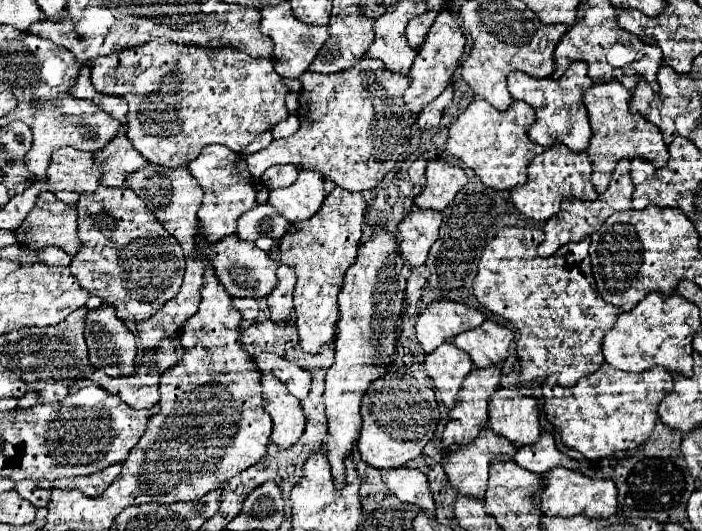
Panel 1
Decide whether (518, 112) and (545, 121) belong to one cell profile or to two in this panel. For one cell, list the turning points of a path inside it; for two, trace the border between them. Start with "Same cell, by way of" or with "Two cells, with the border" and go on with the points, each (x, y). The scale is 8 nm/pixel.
Two cells, with the border (514, 100), (525, 102), (534, 109), (534, 123), (528, 126), (528, 140), (538, 143), (545, 148)

